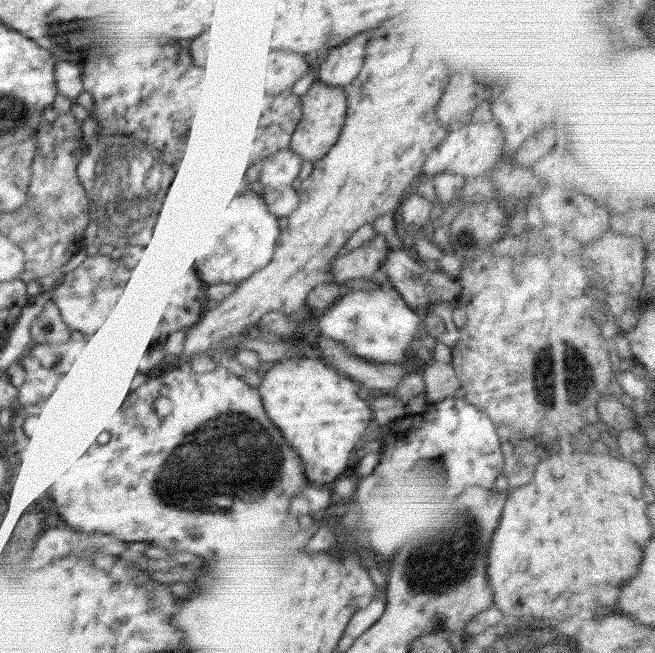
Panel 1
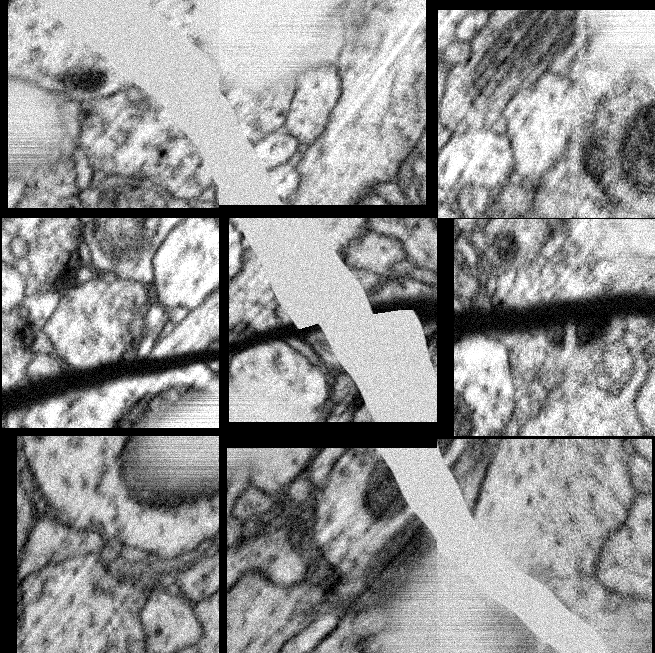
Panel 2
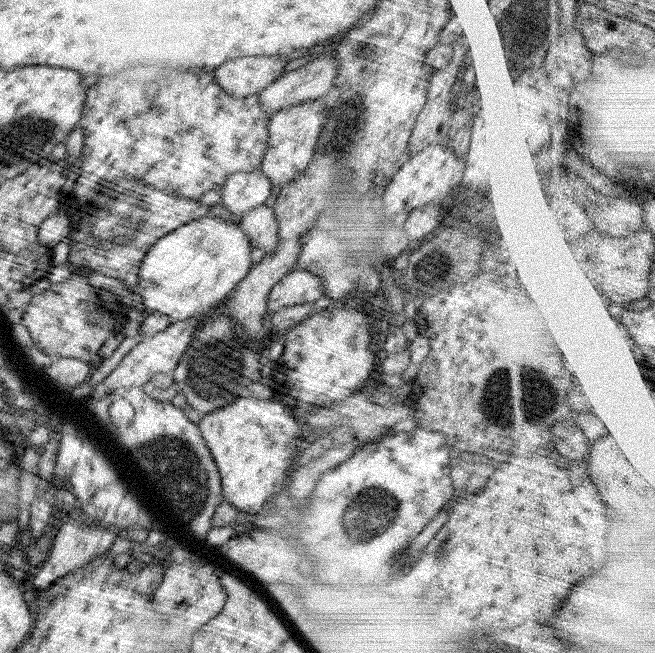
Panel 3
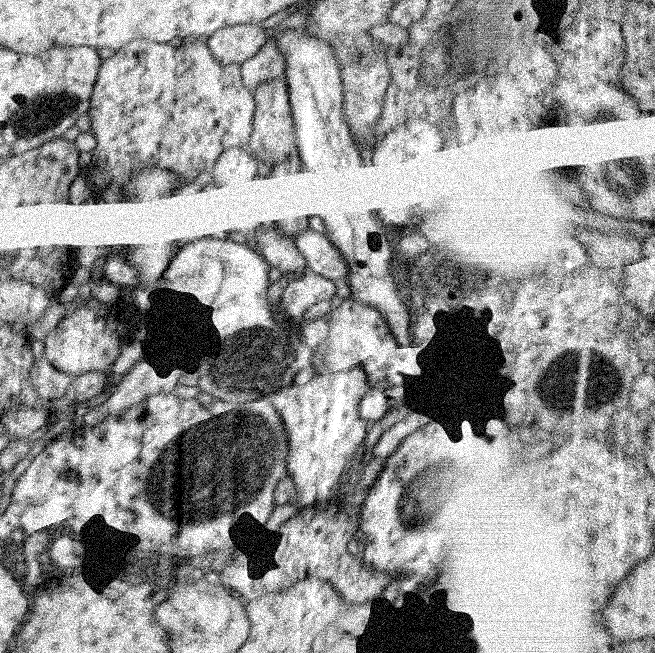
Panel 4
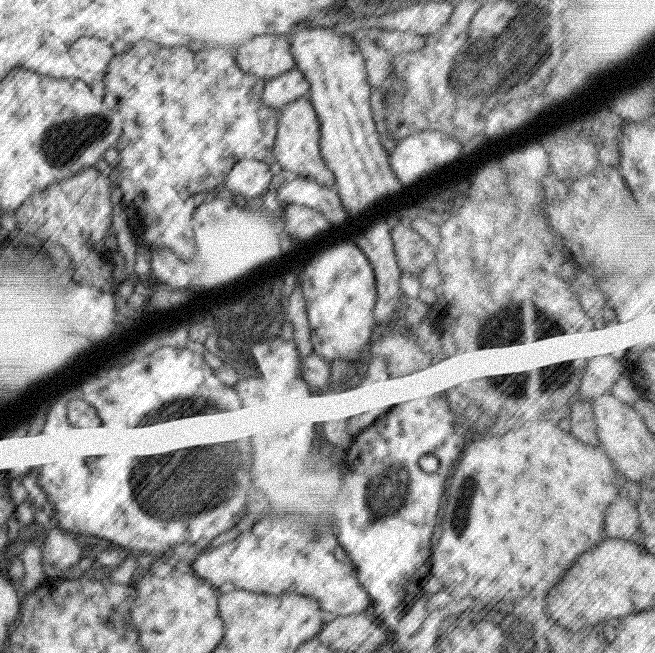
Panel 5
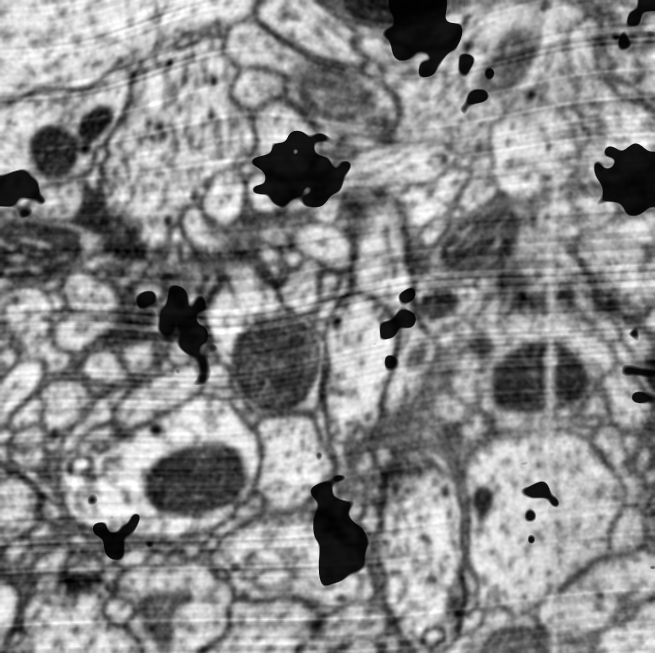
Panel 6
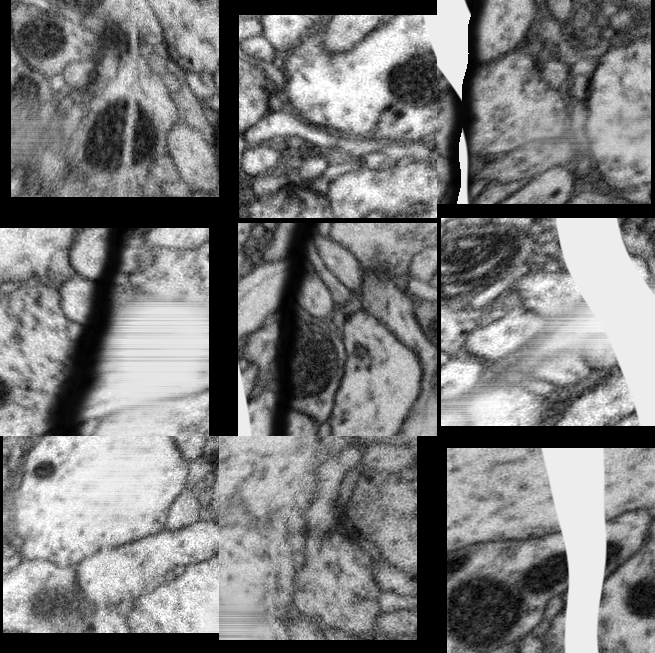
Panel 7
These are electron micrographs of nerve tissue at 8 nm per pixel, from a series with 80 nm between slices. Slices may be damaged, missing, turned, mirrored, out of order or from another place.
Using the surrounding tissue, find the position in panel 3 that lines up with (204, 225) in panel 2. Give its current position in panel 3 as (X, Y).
(216, 224)

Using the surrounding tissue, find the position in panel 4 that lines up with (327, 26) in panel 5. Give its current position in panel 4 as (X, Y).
(301, 13)

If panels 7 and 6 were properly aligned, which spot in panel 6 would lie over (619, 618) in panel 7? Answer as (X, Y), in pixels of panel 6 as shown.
(122, 178)

